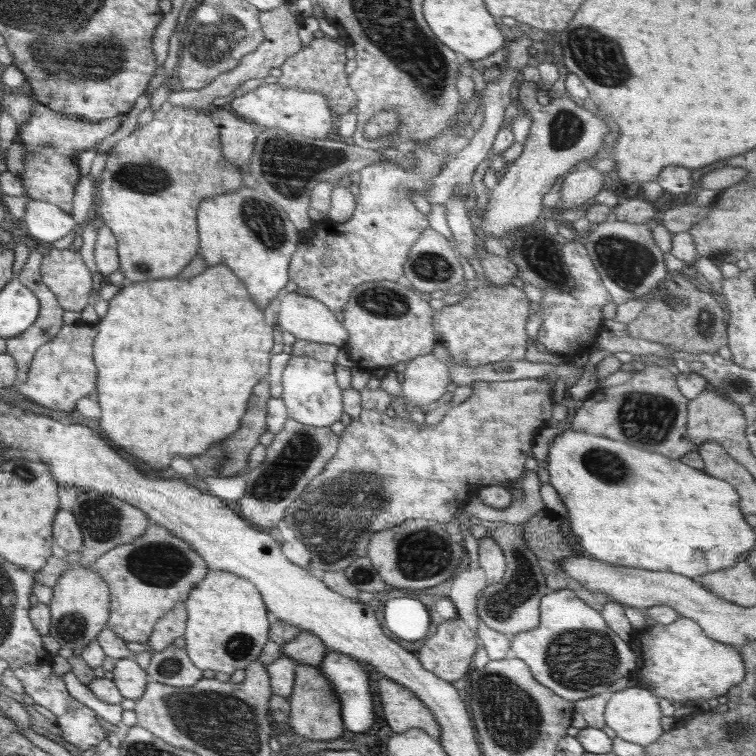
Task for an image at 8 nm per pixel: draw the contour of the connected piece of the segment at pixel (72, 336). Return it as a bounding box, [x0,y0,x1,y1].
[16,322,99,412]

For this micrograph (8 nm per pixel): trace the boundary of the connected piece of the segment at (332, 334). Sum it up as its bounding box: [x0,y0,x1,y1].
[276,292,347,347]

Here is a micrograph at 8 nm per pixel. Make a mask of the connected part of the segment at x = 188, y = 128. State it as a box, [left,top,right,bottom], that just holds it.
[95,101,244,283]

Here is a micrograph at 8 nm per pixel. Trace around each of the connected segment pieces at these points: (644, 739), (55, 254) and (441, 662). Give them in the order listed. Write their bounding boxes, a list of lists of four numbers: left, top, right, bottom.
[[603,686,663,747],[41,247,92,312],[418,620,479,683]]

